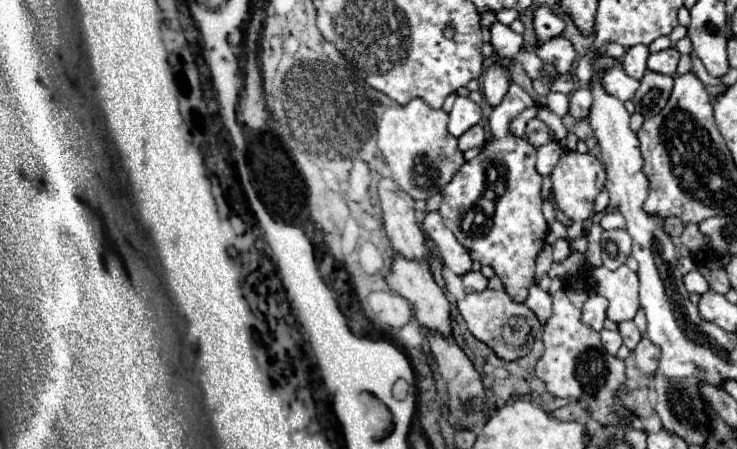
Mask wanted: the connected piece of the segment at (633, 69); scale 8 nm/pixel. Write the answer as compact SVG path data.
M635 45L635 47L629 47L623 61L621 61L621 67L625 69L625 73L633 79L641 79L647 71L647 55L649 55L649 49L645 45Z

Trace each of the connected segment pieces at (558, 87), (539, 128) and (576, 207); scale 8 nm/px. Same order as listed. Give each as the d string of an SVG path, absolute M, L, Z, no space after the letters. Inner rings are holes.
M570 73L562 75L554 81L550 87L552 92L561 92L564 94L570 94L574 88L574 81Z
M531 119L529 123L527 123L527 127L525 127L525 135L527 135L527 139L529 139L529 143L533 145L533 147L541 147L541 145L545 145L545 143L551 143L551 135L555 135L541 119Z
M567 151L561 155L559 163L555 165L553 173L551 173L551 181L553 181L553 201L555 205L573 219L573 225L567 227L569 237L573 239L575 235L579 235L581 231L581 223L583 219L587 219L587 215L593 213L593 203L597 193L605 187L605 167L601 165L601 161L589 153L579 153L579 151Z

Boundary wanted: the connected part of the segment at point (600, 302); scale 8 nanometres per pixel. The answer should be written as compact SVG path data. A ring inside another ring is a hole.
M589 295L581 309L581 323L599 331L603 329L603 321L607 317L605 313L607 313L607 299L603 299L601 295Z

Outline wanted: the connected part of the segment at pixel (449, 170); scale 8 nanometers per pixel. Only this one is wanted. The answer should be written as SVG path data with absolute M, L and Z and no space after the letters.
M413 99L407 105L389 107L379 123L377 145L389 165L393 181L413 199L429 199L455 177L455 171L465 163L457 147L457 137L447 131L449 115L443 109L431 109L423 99Z

